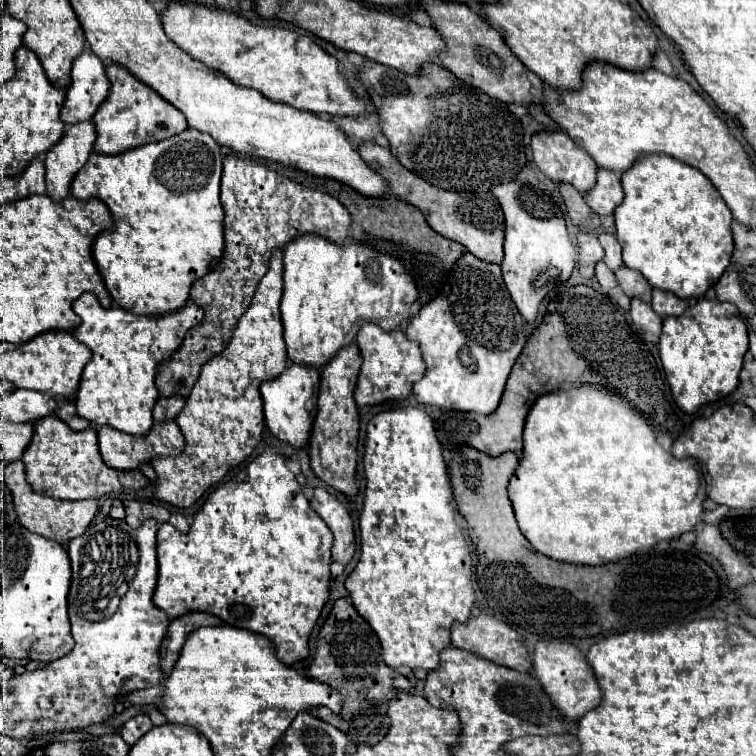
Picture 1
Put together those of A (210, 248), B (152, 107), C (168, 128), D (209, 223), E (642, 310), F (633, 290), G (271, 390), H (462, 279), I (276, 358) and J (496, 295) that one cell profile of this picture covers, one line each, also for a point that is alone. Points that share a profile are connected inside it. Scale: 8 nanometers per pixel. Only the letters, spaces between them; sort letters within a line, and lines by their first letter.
A D
B C
E
F
G
H J
I

